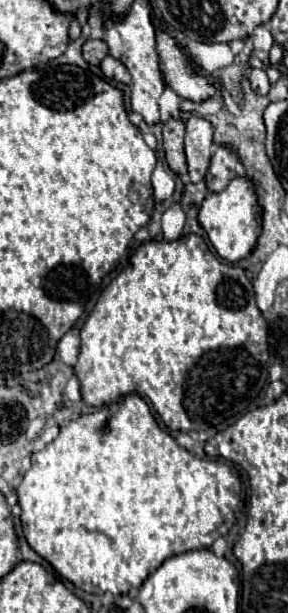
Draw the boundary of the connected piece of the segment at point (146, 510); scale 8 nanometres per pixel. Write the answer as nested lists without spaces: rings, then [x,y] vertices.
[[[127,395],[118,403],[106,405],[90,415],[82,415],[76,421],[72,421],[70,425],[66,425],[64,429],[60,429],[60,435],[46,445],[42,451],[32,453],[32,465],[30,469],[24,473],[24,479],[20,483],[20,487],[16,489],[18,505],[22,507],[22,531],[24,537],[28,541],[28,545],[42,557],[46,559],[64,579],[72,581],[74,587],[84,589],[86,593],[94,593],[94,595],[104,595],[106,591],[114,593],[114,595],[128,595],[130,589],[140,589],[140,585],[146,581],[146,577],[150,577],[166,559],[170,559],[170,555],[180,555],[182,551],[192,551],[192,549],[208,549],[212,547],[212,543],[218,537],[224,537],[232,525],[234,525],[234,513],[240,505],[240,481],[238,475],[229,464],[219,460],[212,461],[208,459],[200,459],[194,453],[182,449],[168,433],[164,433],[150,407],[144,403],[144,399],[140,399],[138,395]]]

